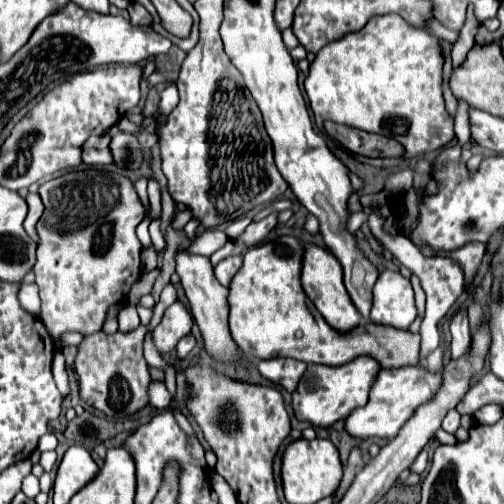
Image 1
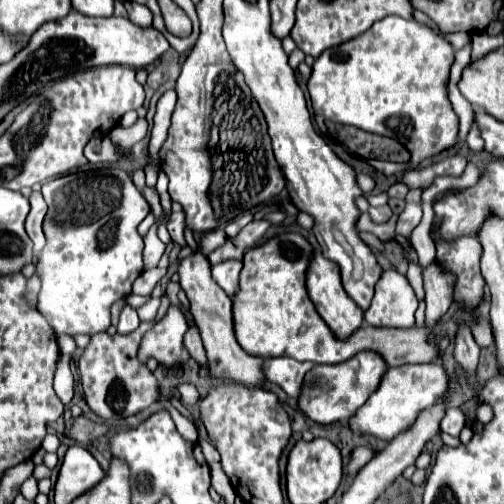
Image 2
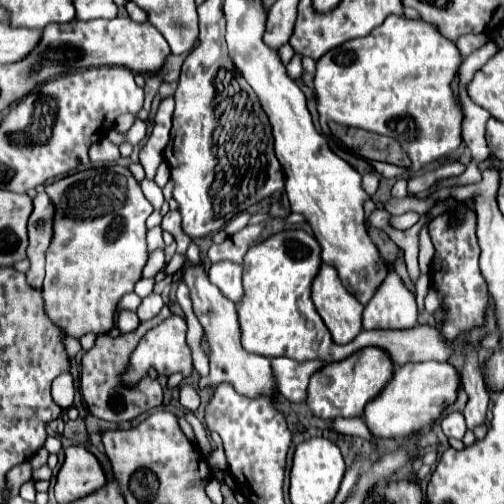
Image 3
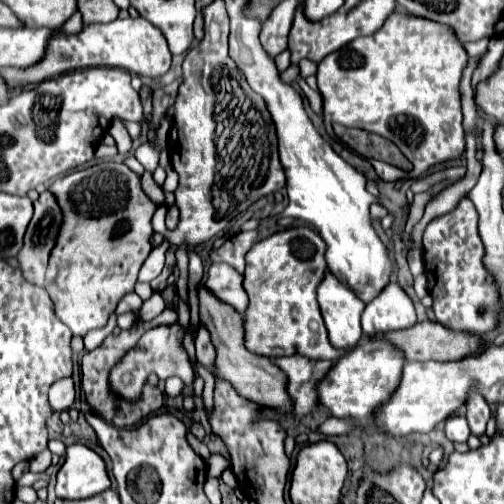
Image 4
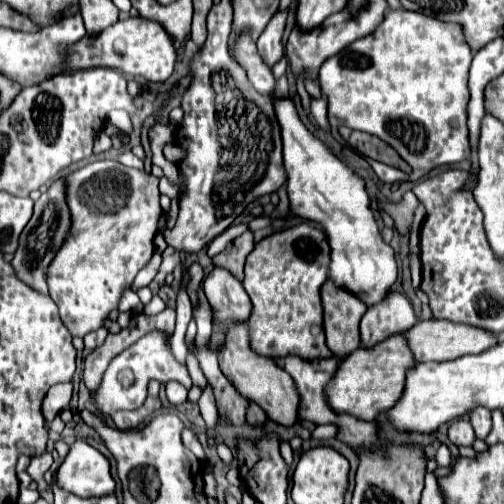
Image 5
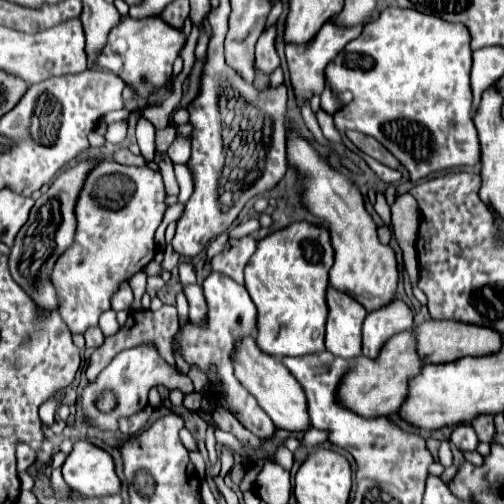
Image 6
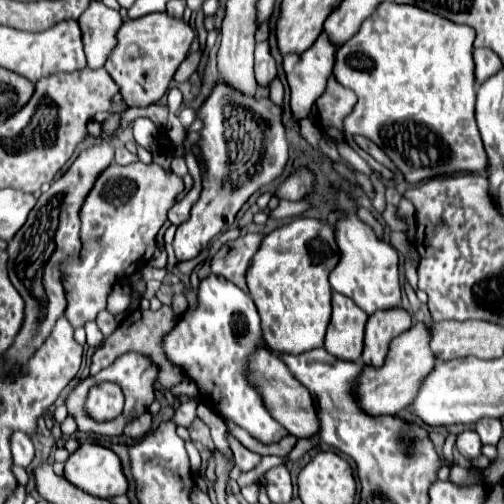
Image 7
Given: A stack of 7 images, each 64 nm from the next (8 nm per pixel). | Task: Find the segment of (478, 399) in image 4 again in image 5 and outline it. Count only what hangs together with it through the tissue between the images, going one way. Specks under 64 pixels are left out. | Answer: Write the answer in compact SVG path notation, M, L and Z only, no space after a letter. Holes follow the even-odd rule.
M476 406L474 412L470 412L470 424L472 424L472 428L474 428L474 434L476 434L480 440L484 440L484 438L490 434L490 428L492 428L490 410Z

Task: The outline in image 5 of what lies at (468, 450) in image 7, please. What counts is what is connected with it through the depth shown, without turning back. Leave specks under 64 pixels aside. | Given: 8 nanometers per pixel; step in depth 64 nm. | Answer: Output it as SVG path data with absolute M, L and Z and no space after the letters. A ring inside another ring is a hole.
M458 418L458 420L454 420L454 422L450 424L450 428L448 428L448 438L450 438L450 442L454 442L456 446L460 446L460 444L472 446L472 442L474 442L476 436L474 436L474 430L472 430L468 418Z

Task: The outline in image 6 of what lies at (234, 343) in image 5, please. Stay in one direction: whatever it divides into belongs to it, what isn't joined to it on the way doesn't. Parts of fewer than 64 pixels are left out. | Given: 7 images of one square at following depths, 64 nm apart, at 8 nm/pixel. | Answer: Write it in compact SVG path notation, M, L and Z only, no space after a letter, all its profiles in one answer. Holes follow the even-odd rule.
M246 336L244 340L240 340L240 344L236 344L236 352L232 352L232 362L234 362L234 374L238 382L248 392L252 392L260 408L272 418L272 422L278 428L284 428L284 430L308 428L310 420L308 420L308 406L306 406L304 390L300 388L300 384L296 384L288 368L284 368L284 364L278 358L260 352L254 338Z

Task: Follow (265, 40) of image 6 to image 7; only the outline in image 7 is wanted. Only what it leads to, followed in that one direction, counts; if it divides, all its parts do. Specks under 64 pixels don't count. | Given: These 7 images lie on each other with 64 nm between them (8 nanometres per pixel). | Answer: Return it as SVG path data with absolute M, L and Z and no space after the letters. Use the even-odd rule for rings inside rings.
M268 40L256 44L254 58L256 58L256 66L254 66L254 70L256 70L256 80L258 80L260 86L268 86L268 84L276 78L276 60L274 60L272 54L270 54Z

